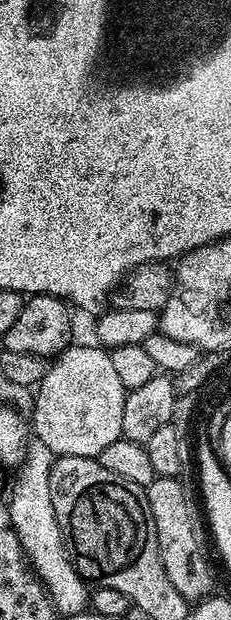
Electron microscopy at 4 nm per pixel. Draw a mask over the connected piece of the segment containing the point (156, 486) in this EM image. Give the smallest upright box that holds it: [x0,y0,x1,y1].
[145,476,214,602]

